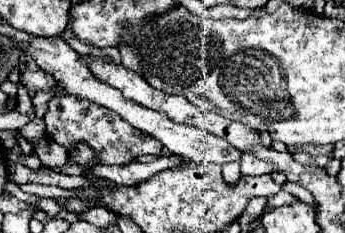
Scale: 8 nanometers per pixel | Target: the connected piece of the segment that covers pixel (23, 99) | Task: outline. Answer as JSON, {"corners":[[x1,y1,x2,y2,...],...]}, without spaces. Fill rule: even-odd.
{"corners":[[19,83,19,93,17,93,17,111,19,113,23,113,23,115,29,115,29,113,33,113,35,111,35,107,33,107,33,103,31,103,31,97,27,95,27,87,25,85,21,85]]}

